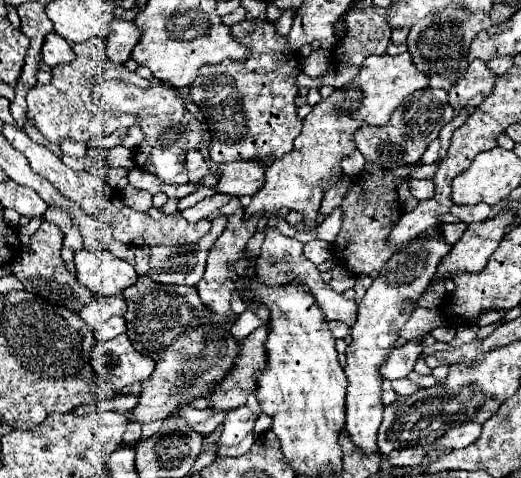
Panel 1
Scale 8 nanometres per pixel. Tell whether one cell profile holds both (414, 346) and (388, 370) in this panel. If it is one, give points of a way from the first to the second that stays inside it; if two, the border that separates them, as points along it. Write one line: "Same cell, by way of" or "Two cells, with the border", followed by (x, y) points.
Same cell, by way of (399, 354)

